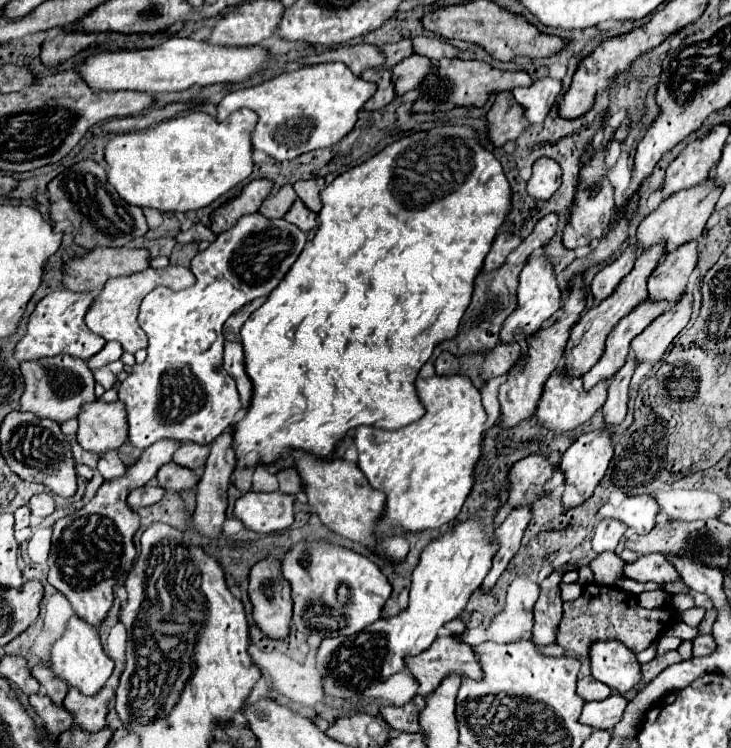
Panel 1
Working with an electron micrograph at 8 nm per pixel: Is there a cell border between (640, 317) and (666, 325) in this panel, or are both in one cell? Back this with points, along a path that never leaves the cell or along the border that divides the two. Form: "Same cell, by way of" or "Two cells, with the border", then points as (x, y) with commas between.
Two cells, with the border (631, 352), (630, 345), (632, 341), (656, 317), (661, 316), (668, 309)

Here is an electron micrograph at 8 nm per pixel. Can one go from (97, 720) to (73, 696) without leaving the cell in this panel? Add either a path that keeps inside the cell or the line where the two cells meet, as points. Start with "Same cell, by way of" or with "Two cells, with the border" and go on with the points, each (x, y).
Same cell, by way of (82, 713)

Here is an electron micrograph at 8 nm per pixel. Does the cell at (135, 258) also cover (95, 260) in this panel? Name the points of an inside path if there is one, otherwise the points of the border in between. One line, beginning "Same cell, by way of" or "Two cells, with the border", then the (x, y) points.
Same cell, by way of (114, 259)

